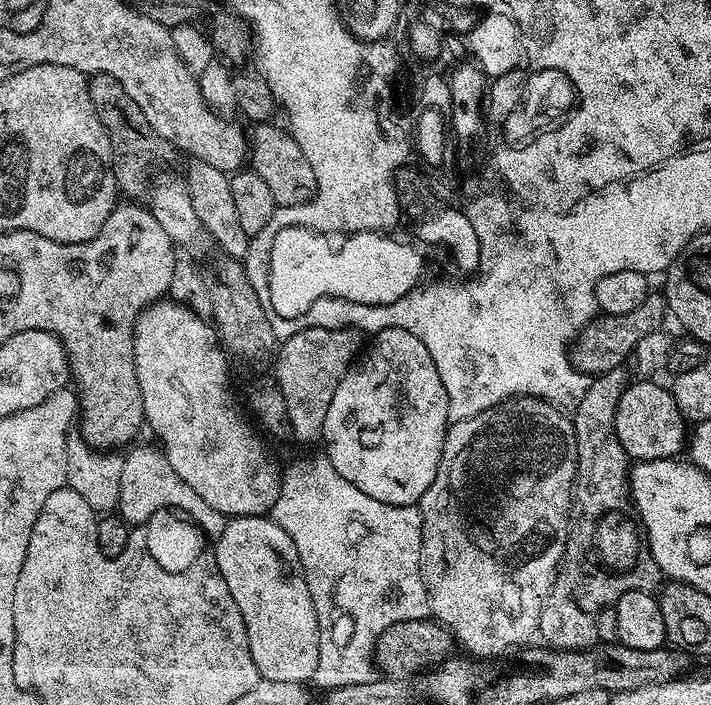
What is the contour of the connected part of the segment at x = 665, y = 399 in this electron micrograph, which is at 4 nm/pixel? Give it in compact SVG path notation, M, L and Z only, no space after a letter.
M640 378L629 383L614 414L614 430L618 442L629 458L636 462L679 457L683 448L685 451L686 441L690 436L689 425L680 413L678 402L672 397L671 391L665 385L663 388L656 383L660 382L652 378Z

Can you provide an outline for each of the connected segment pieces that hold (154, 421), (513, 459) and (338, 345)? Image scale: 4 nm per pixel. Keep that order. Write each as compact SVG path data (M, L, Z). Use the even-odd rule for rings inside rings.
M168 298L149 304L141 312L139 318L136 319L136 325L134 326L134 366L138 374L138 386L142 390L144 419L147 427L149 429L152 427L153 434L160 439L158 441L159 447L170 462L174 474L178 474L178 478L182 478L182 482L186 482L186 486L190 486L190 490L194 490L194 494L198 494L198 498L202 498L202 502L206 502L206 506L212 506L214 510L218 510L225 518L233 516L262 516L271 513L274 502L278 498L281 473L278 468L276 472L276 464L272 461L271 454L264 449L263 442L256 437L257 429L251 423L249 423L250 425L244 424L244 416L240 413L239 406L236 405L235 394L232 393L232 380L228 377L229 357L226 355L225 349L218 343L218 336L214 331L213 325L211 323L204 324L204 320L205 317L203 315L197 314L191 308L177 304Z
M518 396L515 400L505 400L496 408L482 414L474 414L465 420L457 420L451 425L444 439L442 458L434 482L418 502L422 514L422 550L420 551L420 575L428 591L428 611L431 619L444 625L452 634L457 645L465 648L469 657L481 662L492 662L495 656L515 653L535 637L540 630L540 615L544 602L552 593L552 584L564 558L564 547L568 541L568 525L572 511L572 481L576 479L576 435L572 420L554 404L533 396Z
M315 326L294 333L289 340L279 345L274 356L274 382L280 387L280 393L286 402L291 435L296 435L302 443L319 441L323 437L326 410L330 410L330 402L334 399L334 390L338 390L338 382L342 382L361 351L360 339L361 333L355 328Z

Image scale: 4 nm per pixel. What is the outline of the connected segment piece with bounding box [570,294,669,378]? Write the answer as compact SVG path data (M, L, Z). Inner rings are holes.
M649 294L646 302L638 306L638 310L630 310L630 314L621 316L597 315L596 319L580 331L580 335L570 345L572 365L590 378L604 376L610 370L621 367L631 357L634 346L646 338L646 334L654 334L665 327L664 316L669 315L667 303L660 294Z

